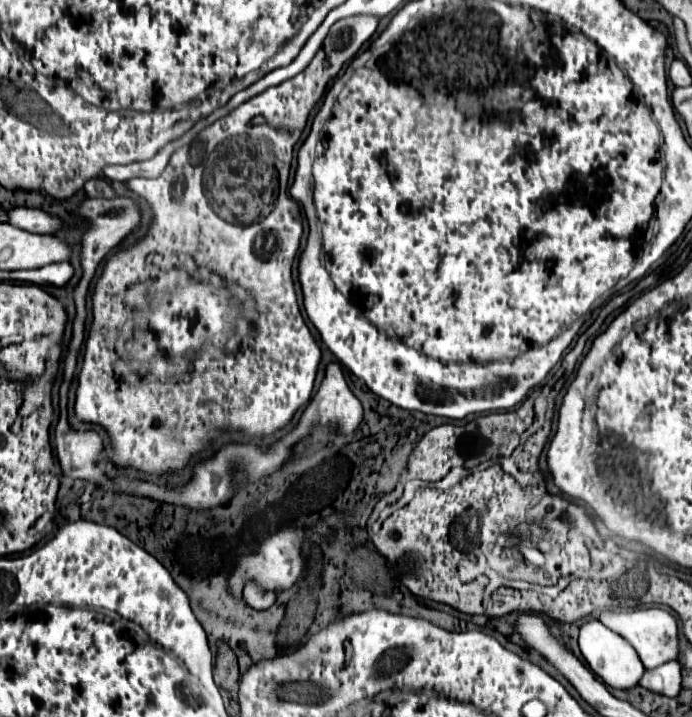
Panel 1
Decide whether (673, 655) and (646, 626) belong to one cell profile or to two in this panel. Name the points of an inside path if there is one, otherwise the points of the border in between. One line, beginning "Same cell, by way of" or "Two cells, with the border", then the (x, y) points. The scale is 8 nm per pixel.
Same cell, by way of (650, 631)

